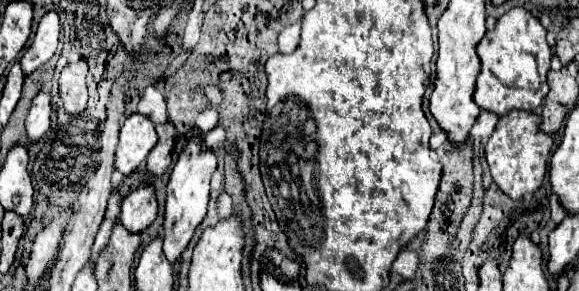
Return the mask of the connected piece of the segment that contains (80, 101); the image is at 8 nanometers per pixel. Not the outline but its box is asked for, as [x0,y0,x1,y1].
[58,63,88,115]

